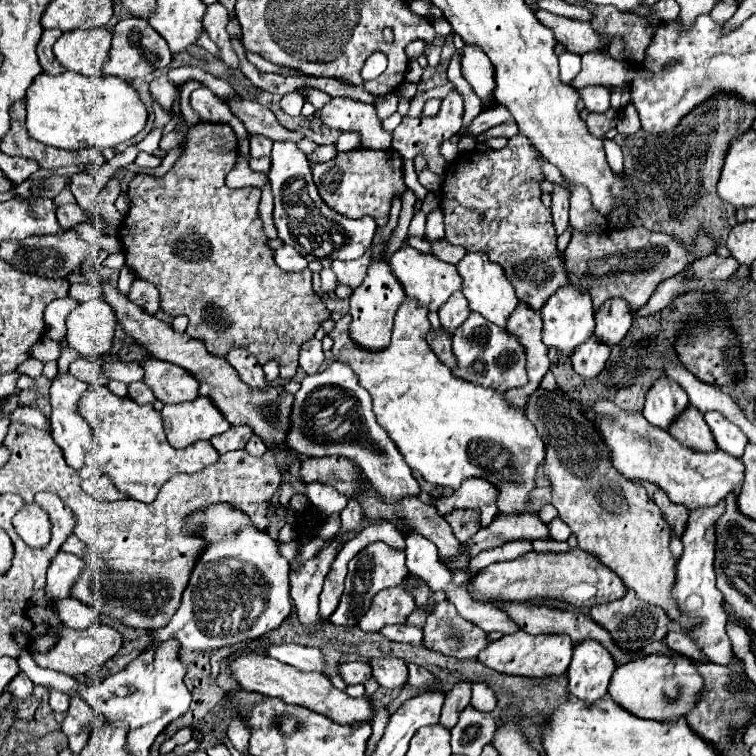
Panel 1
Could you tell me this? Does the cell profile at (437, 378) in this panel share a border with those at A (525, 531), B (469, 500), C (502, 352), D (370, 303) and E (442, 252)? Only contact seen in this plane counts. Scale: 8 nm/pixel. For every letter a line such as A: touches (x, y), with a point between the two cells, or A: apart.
A: touches (512, 513)
B: touches (490, 484)
C: touches (475, 383)
D: touches (390, 335)
E: apart

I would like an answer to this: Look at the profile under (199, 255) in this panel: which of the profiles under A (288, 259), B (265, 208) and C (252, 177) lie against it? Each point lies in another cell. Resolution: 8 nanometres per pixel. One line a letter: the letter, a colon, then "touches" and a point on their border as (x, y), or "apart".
A: touches (284, 269)
B: touches (259, 216)
C: touches (238, 187)

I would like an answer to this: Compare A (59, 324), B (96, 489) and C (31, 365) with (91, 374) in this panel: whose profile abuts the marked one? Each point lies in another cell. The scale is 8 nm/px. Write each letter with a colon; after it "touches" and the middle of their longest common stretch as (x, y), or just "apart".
A: apart
B: apart
C: apart

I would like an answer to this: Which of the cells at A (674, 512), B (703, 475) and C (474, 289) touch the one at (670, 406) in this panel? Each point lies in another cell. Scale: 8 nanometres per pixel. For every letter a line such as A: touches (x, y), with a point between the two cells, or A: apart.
A: apart
B: touches (651, 423)
C: apart

